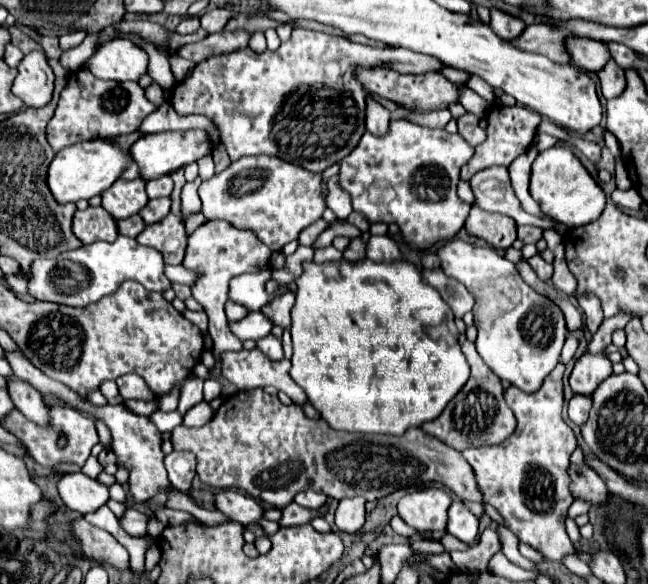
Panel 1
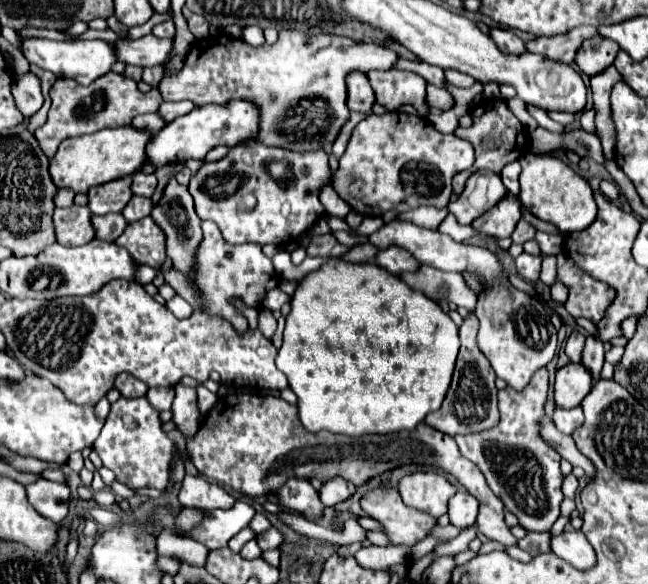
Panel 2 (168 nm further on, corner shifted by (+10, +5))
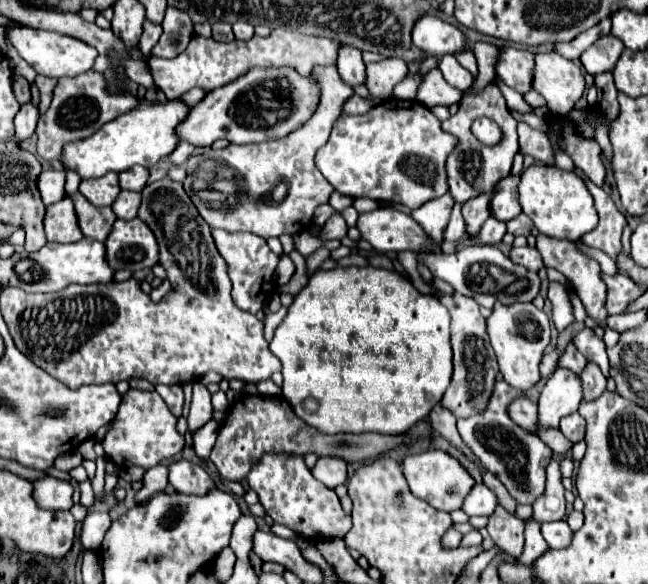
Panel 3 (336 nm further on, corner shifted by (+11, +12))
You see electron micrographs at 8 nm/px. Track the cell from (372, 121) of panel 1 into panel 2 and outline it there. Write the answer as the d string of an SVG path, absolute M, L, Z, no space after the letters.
M351 71L345 77L345 85L347 85L347 107L351 111L367 113L375 103L375 95L373 89L369 87L367 75L361 71Z

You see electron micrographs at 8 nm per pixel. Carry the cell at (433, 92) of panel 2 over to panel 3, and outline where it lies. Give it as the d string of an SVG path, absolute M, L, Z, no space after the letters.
M476 42L474 46L474 54L478 64L478 78L472 84L472 90L478 92L480 88L484 88L484 84L492 82L494 74L494 64L496 64L496 56L498 56L498 48L488 44L488 42Z

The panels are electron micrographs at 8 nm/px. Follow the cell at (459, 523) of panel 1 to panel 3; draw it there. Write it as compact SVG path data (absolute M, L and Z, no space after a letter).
M474 468L474 478L476 478L476 484L472 488L472 492L468 492L468 496L464 498L464 504L462 504L462 510L468 514L468 516L490 516L498 504L496 496L478 480L478 472Z

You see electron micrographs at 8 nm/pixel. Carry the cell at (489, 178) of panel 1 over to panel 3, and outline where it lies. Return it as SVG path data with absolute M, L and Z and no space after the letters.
M484 194L484 196L476 196L472 200L468 200L464 206L462 206L462 216L466 220L466 226L468 226L468 234L470 236L476 236L480 226L486 222L486 218L490 216L488 214L488 202L490 202L490 196Z

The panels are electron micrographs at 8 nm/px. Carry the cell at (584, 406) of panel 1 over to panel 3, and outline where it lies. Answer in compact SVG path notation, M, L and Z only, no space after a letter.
M574 412L574 414L568 414L564 416L564 420L560 420L560 430L564 432L564 436L572 442L580 442L584 438L584 432L586 432L586 420Z

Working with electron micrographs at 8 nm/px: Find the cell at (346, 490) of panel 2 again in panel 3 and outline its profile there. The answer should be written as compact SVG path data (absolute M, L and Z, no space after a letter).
M318 458L312 474L330 490L348 482L348 466L344 460L338 458Z

